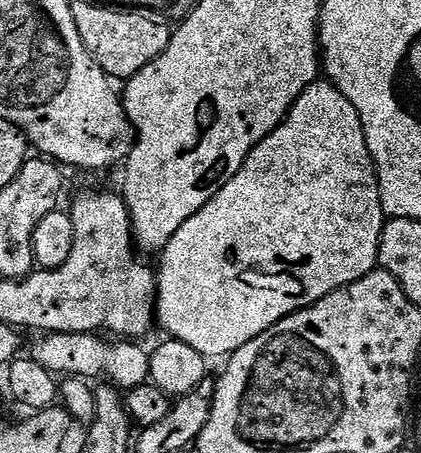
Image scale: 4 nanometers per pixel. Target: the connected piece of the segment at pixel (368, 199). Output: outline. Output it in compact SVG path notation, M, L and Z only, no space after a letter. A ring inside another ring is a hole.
M318 78L311 86L307 86L307 90L303 90L303 94L299 94L299 98L285 115L284 122L270 136L263 138L259 146L251 150L251 154L231 178L231 182L227 182L227 186L223 186L223 190L219 190L219 194L215 194L215 198L211 198L211 202L203 206L203 210L187 218L187 222L183 222L183 226L175 230L171 242L167 242L167 246L161 249L159 253L161 268L156 269L159 328L170 337L187 342L187 346L199 350L199 354L203 357L228 358L235 350L247 346L247 342L259 338L259 334L263 334L268 328L290 316L292 312L318 304L323 298L327 298L327 294L343 287L344 284L359 282L359 278L374 271L379 264L377 255L381 235L387 223L381 201L382 183L382 177L377 174L377 166L367 146L365 127L359 118L359 110L355 110L355 106L351 106L351 102L347 102L347 98L343 98L341 91L329 83L328 79Z

